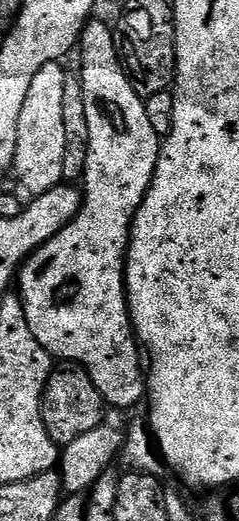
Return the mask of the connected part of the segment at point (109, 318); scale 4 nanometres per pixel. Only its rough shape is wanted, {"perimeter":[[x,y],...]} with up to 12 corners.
{"perimeter":[[98,16],[77,43],[89,120],[79,214],[17,294],[52,359],[108,407],[145,398],[131,225],[159,163]]}

